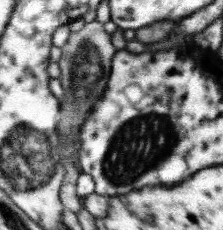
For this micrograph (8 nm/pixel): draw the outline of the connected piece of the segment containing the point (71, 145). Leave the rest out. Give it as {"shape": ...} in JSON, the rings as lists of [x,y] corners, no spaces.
{"shape":[[[93,20],[85,24],[79,31],[70,35],[69,39],[63,44],[62,55],[59,58],[61,66],[61,84],[64,89],[64,98],[60,109],[60,134],[65,142],[65,169],[68,170],[67,179],[61,190],[61,203],[65,209],[78,214],[84,208],[84,199],[77,193],[78,179],[82,174],[80,156],[75,154],[75,147],[81,148],[81,129],[83,123],[87,123],[91,109],[104,97],[109,83],[112,63],[117,53],[113,44],[112,35],[105,31],[105,25],[101,21]]]}

